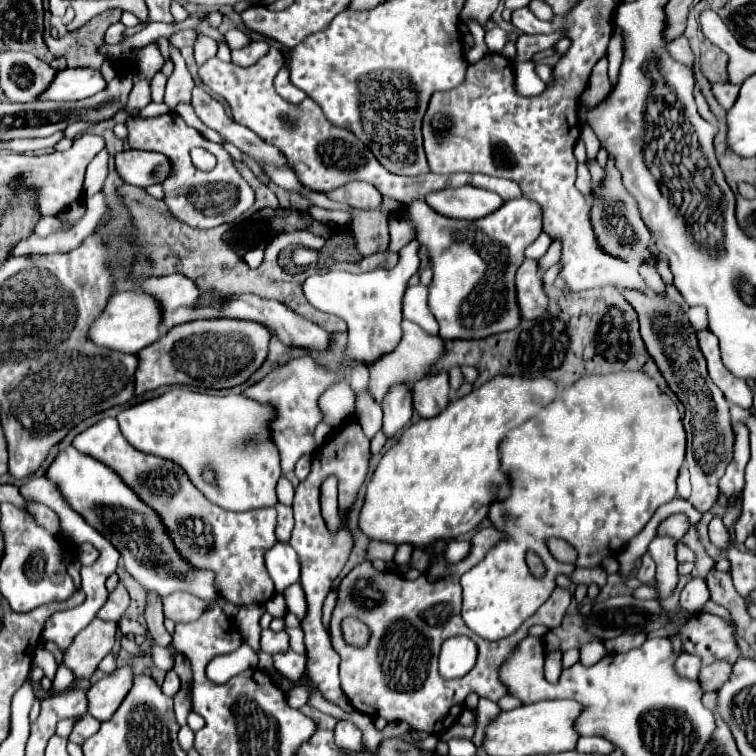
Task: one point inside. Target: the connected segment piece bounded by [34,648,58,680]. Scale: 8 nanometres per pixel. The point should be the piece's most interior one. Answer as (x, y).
(43, 658)

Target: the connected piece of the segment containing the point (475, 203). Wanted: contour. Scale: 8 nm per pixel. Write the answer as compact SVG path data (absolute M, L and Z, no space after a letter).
M464 184L460 188L444 188L428 194L426 204L438 214L444 214L450 218L478 220L488 216L496 208L500 208L502 198L484 188Z

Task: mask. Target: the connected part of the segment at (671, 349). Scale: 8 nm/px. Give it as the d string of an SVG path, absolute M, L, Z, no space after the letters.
M622 290L622 294L630 300L630 304L638 312L640 334L644 338L650 356L656 360L668 386L676 392L676 396L682 400L686 408L686 416L684 416L684 426L688 434L686 464L690 468L690 482L692 482L692 494L688 500L698 512L706 512L716 502L718 480L722 478L732 458L734 432L728 414L730 404L724 398L724 394L718 390L718 386L710 380L704 356L698 348L694 328L688 324L682 308L668 298L656 296L650 290L646 294L634 290Z

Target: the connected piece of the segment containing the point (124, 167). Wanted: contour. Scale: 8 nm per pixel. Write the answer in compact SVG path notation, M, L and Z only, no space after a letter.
M122 150L116 154L116 172L126 184L148 188L168 178L170 162L156 152Z

